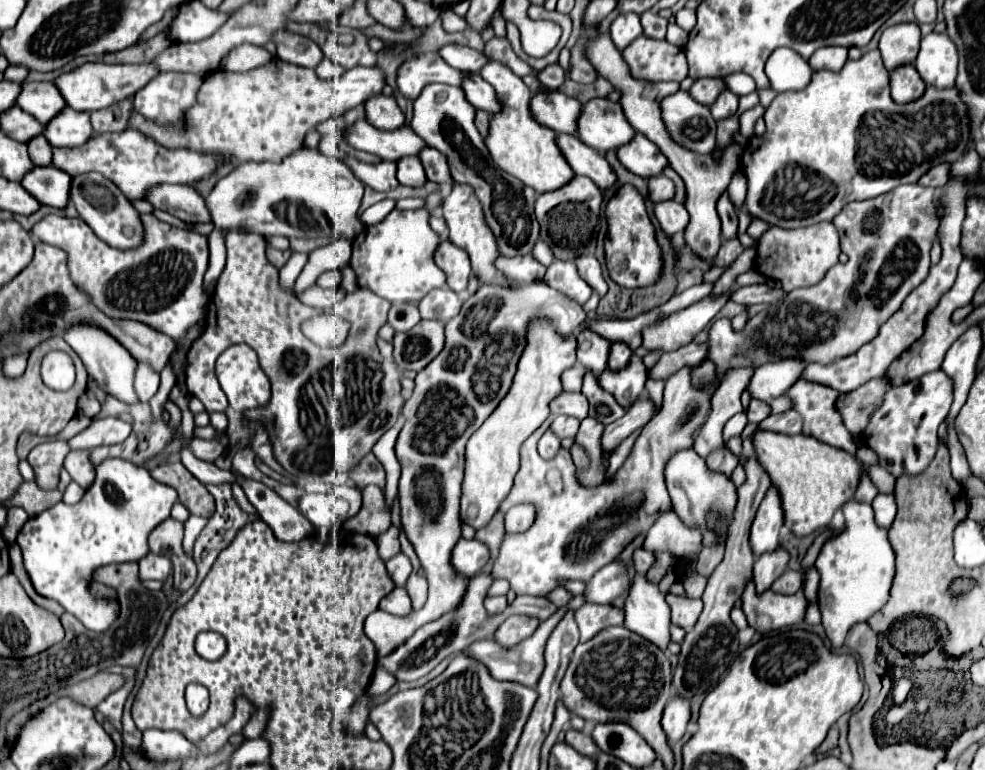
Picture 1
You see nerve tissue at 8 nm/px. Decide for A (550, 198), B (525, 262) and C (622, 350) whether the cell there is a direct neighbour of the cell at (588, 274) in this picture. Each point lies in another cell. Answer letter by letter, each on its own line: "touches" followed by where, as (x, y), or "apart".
A: touches (583, 254)
B: apart
C: apart

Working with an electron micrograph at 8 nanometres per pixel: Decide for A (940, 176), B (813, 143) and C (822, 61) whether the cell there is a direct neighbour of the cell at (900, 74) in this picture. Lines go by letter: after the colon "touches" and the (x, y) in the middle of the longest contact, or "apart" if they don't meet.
A: apart
B: touches (903, 102)
C: apart

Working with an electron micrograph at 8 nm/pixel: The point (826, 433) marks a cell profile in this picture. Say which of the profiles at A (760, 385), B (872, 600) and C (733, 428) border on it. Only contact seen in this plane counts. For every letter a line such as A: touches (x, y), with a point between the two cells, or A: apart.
A: touches (793, 384)
B: apart
C: apart

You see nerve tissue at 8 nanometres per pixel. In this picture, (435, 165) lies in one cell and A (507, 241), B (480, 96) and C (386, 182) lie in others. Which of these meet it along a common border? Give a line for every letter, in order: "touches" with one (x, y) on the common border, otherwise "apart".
A: touches (446, 160)
B: apart
C: apart

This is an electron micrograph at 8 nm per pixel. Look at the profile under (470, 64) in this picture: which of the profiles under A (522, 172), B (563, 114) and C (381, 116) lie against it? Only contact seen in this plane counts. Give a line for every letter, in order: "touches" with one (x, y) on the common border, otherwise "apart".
A: touches (483, 66)
B: apart
C: apart

